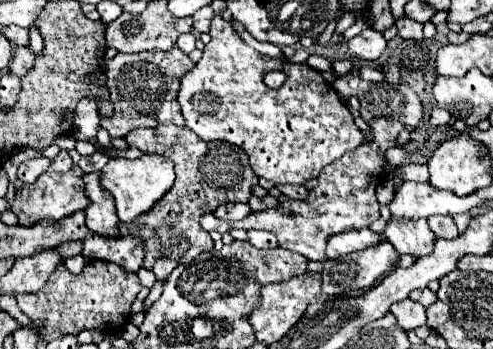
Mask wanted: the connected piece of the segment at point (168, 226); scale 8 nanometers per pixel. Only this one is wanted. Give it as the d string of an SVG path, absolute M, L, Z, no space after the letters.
M158 125L154 129L134 129L130 131L130 135L126 135L126 141L130 143L130 147L136 147L143 153L158 154L166 159L170 159L176 167L176 183L172 185L172 189L160 199L162 205L156 205L156 207L164 207L164 211L160 209L160 219L154 219L148 221L148 219L136 219L134 223L120 223L120 231L122 235L140 235L144 247L146 247L146 259L144 259L144 265L154 265L156 259L160 255L164 255L166 251L170 251L170 247L174 243L178 243L178 239L188 239L188 243L198 243L198 247L202 247L204 251L210 251L214 247L210 235L200 227L200 217L208 211L216 211L218 205L224 205L224 203L238 203L238 201L244 201L248 203L248 199L252 197L252 185L258 183L258 177L254 175L250 163L248 163L248 155L232 145L232 143L226 143L226 141L202 141L196 133L190 133L188 127L176 127L176 125Z

